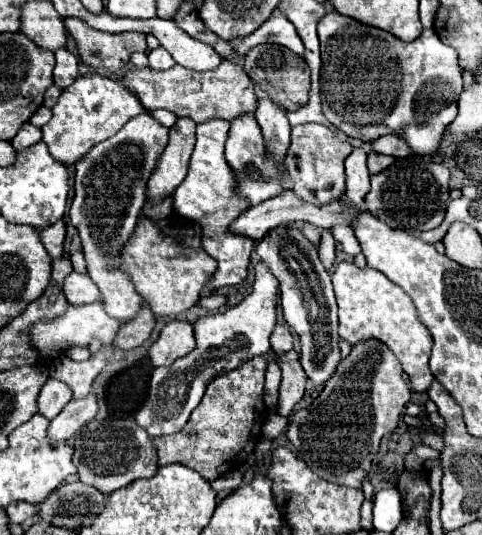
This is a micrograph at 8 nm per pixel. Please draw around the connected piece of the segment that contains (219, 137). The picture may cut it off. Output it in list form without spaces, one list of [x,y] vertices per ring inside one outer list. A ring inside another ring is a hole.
[[[209,120],[197,124],[197,144],[189,162],[189,172],[185,180],[175,190],[175,212],[203,226],[201,246],[209,256],[217,260],[217,272],[211,278],[209,290],[219,290],[225,286],[235,286],[247,276],[249,256],[255,246],[251,238],[243,238],[243,234],[231,234],[227,226],[231,226],[231,218],[239,218],[243,210],[247,210],[247,202],[243,198],[235,198],[235,174],[225,160],[225,140],[227,140],[229,124],[223,120]]]

